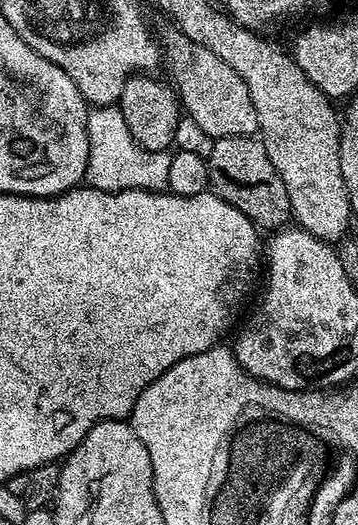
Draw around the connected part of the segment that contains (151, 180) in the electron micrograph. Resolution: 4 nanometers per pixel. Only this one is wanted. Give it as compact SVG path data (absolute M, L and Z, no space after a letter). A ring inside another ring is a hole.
M117 105L94 106L87 115L89 160L84 182L88 188L116 193L119 190L164 192L169 181L171 153L151 152L140 147L132 137L125 117Z

